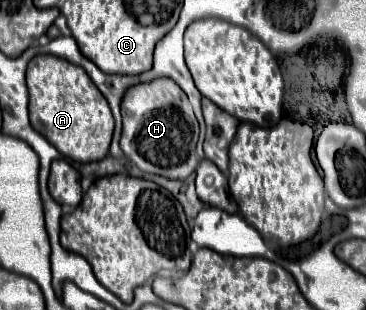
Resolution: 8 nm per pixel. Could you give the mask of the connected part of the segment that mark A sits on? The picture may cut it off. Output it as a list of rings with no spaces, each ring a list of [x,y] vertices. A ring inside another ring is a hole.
[[[37,55],[29,61],[27,67],[27,87],[31,125],[49,143],[53,143],[61,155],[79,163],[101,161],[107,157],[115,121],[107,99],[89,79],[83,67],[73,65],[61,57]]]

